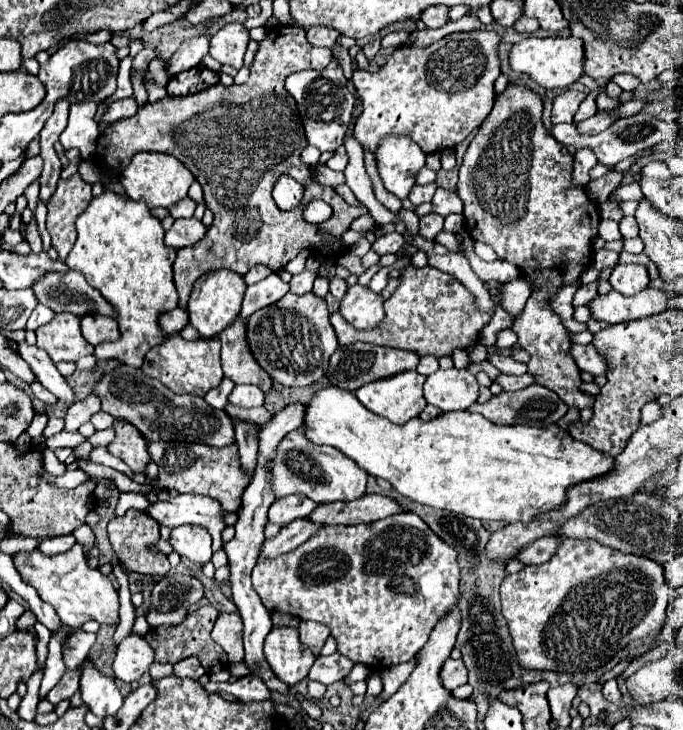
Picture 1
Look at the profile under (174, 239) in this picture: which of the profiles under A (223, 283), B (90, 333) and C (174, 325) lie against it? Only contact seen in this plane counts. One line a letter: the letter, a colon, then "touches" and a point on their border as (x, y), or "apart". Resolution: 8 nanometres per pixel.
A: apart
B: apart
C: apart

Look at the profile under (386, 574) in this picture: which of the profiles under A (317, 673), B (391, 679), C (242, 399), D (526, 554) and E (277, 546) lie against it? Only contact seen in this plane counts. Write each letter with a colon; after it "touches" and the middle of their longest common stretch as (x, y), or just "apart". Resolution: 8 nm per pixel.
A: touches (344, 656)
B: touches (397, 664)
C: apart
D: apart
E: touches (291, 549)

